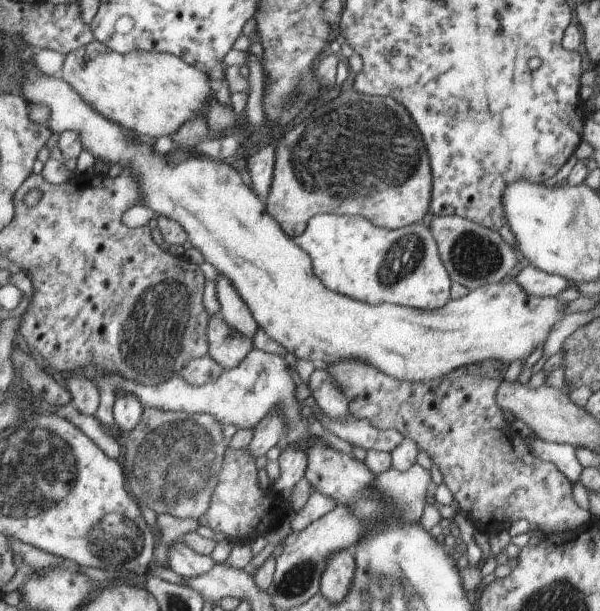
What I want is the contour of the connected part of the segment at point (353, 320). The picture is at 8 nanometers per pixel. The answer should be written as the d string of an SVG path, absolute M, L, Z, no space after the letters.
M29 59L26 62L23 61L23 95L24 99L28 101L31 105L41 103L50 106L52 110L52 115L50 121L47 123L48 127L51 129L52 133L58 133L59 135L63 134L68 130L76 130L80 132L83 147L84 149L90 151L94 157L99 157L104 161L108 161L110 166L113 163L119 163L121 169L125 170L130 168L133 171L133 176L139 181L143 191L143 205L149 207L154 216L163 215L177 221L182 229L186 232L187 240L190 241L192 247L195 247L200 251L203 257L203 261L206 261L212 265L216 271L222 275L225 275L228 278L228 281L231 281L233 288L236 289L237 294L240 298L244 300L244 303L248 306L254 321L257 323L257 327L261 327L266 335L272 340L279 343L288 353L292 353L298 359L305 359L306 361L311 361L316 366L328 366L329 364L335 364L341 360L356 360L360 359L368 363L370 367L376 368L378 371L386 374L387 376L396 376L396 379L404 379L407 382L423 381L427 382L428 380L436 379L436 377L444 377L446 375L451 375L453 372L457 372L466 368L475 369L481 361L486 361L486 359L494 359L494 361L502 361L502 363L512 363L512 361L518 361L526 359L536 347L542 347L542 343L546 341L548 337L548 331L550 327L558 321L564 314L564 307L566 307L566 302L562 299L557 299L555 296L552 297L543 297L543 298L533 298L532 296L526 295L523 288L515 282L511 277L502 279L502 281L493 284L484 284L479 288L470 290L466 295L463 295L459 298L452 298L450 302L446 302L442 307L433 310L421 310L409 308L408 306L399 306L391 303L383 303L380 305L373 306L372 304L367 304L364 302L359 302L355 299L350 299L348 296L333 292L331 289L324 287L323 282L319 279L314 272L314 268L311 266L311 256L307 254L300 248L296 243L292 243L292 238L284 233L280 229L279 224L276 223L275 219L270 219L268 213L264 211L262 203L256 199L256 195L242 183L240 175L228 167L226 163L220 163L220 161L210 161L210 158L206 156L191 156L186 160L181 160L178 164L174 164L171 160L167 159L166 155L160 155L155 152L152 148L153 141L150 139L143 139L142 143L134 143L132 139L126 137L127 133L130 135L136 135L136 133L130 132L128 129L124 128L122 124L116 123L115 121L110 121L106 116L103 116L97 112L83 97L75 90L75 87L68 83L62 76L47 76L44 74L36 65L35 59Z

